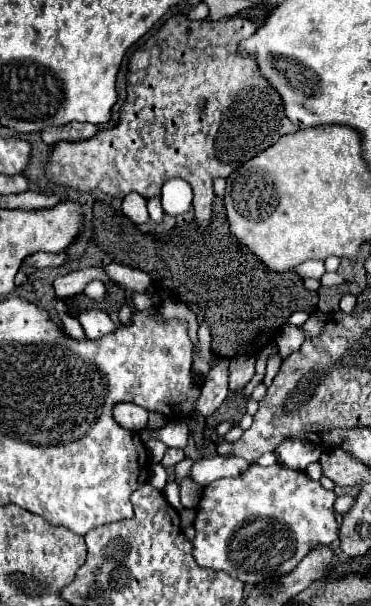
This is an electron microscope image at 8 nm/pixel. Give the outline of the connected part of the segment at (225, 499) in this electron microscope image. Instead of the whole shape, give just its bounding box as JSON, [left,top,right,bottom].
[192,463,338,585]

